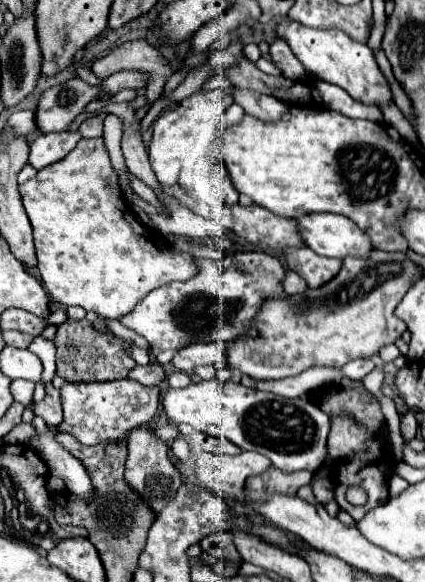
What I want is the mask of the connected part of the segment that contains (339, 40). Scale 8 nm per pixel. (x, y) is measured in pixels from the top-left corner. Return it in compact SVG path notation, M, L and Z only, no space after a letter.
M287 17L281 25L277 25L277 37L283 39L295 57L305 65L307 71L323 77L323 81L343 87L353 99L365 103L365 105L385 105L393 101L391 89L387 79L377 67L377 61L371 53L371 49L363 43L353 41L345 31L341 29L311 29L299 21L293 21Z

